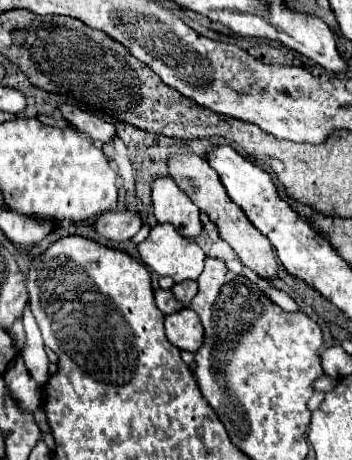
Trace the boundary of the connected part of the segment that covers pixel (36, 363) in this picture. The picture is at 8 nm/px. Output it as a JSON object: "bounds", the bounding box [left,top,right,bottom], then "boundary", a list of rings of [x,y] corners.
{"bounds":[20,306,50,386],"boundary":[[[26,306],[26,314],[24,314],[24,328],[26,328],[26,346],[24,346],[20,356],[24,358],[26,368],[30,370],[30,376],[40,386],[44,386],[50,378],[50,374],[48,374],[48,356],[46,356],[46,350],[44,350],[44,342],[42,342],[36,318],[32,316],[28,306]]]}

